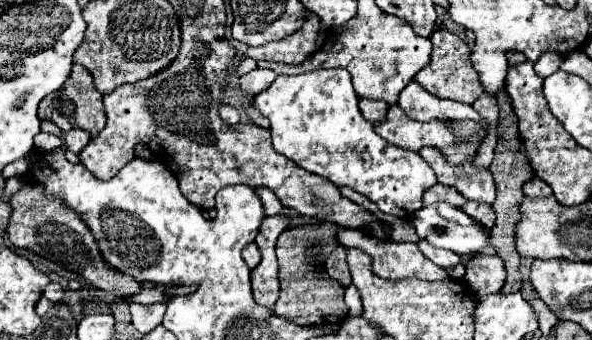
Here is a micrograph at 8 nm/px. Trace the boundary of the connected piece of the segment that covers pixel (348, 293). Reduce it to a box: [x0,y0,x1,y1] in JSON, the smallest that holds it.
[345,284,363,316]

